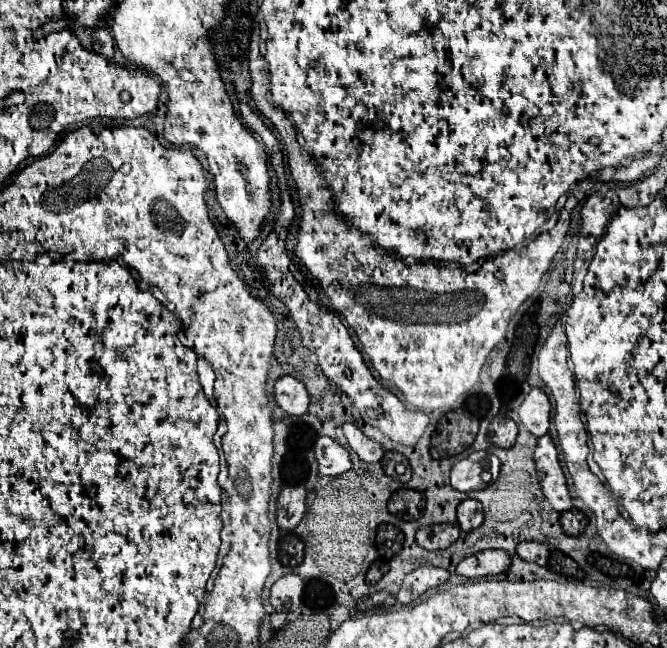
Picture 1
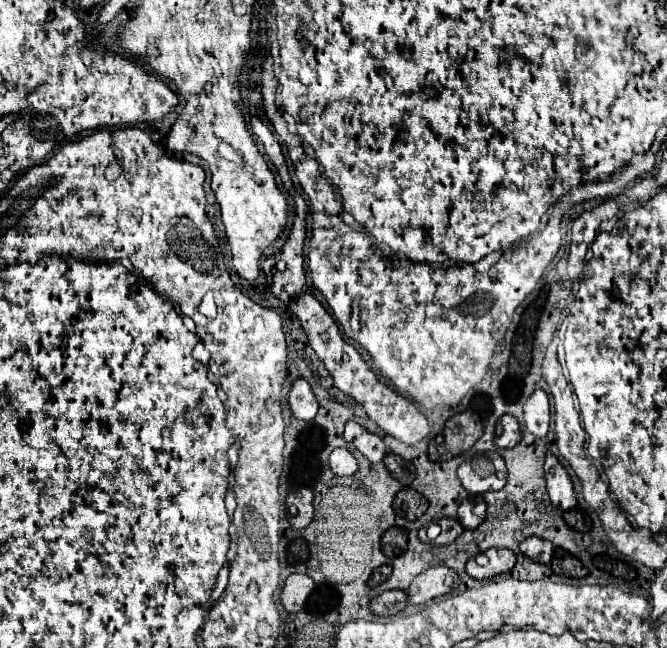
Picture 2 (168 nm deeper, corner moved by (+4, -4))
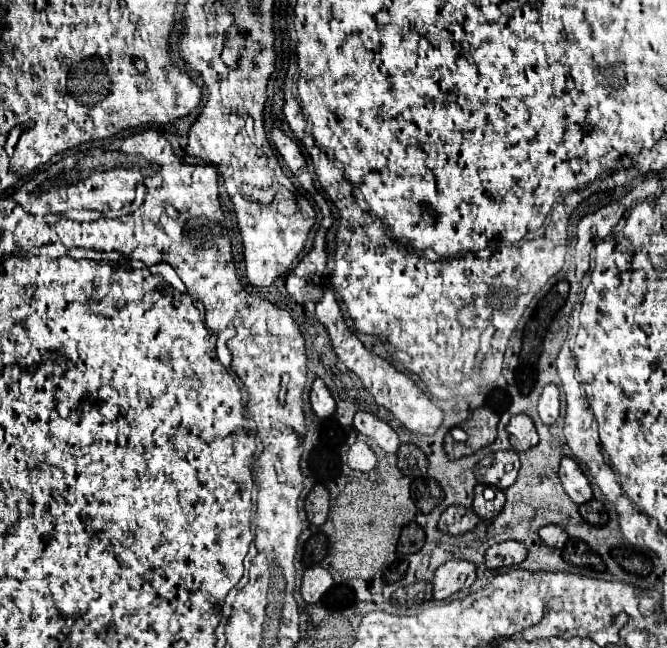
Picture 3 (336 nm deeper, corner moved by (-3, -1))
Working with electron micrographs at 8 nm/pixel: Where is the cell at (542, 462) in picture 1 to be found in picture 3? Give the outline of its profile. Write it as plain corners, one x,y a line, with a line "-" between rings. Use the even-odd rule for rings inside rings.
565,456
561,460
561,468
559,468
559,478
563,482
563,488
565,492
569,494
569,498
575,502
575,504
585,504
593,498
593,492
591,492
591,486
589,486
589,480
587,476
583,474
583,470
577,466
577,462
569,456

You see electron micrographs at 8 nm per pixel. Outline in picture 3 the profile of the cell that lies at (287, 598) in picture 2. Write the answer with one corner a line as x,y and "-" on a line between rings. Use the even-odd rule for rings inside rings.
315,566
309,568
303,576
301,582
301,596
307,604
311,602
319,602
323,598
323,594
333,586
333,578
331,574
323,568
323,566

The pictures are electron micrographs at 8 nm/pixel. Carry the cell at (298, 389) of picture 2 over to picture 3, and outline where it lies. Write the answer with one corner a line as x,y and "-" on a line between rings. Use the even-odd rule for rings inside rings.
315,378
315,382
313,382
311,408
319,418
329,418
335,414
335,400
321,378

